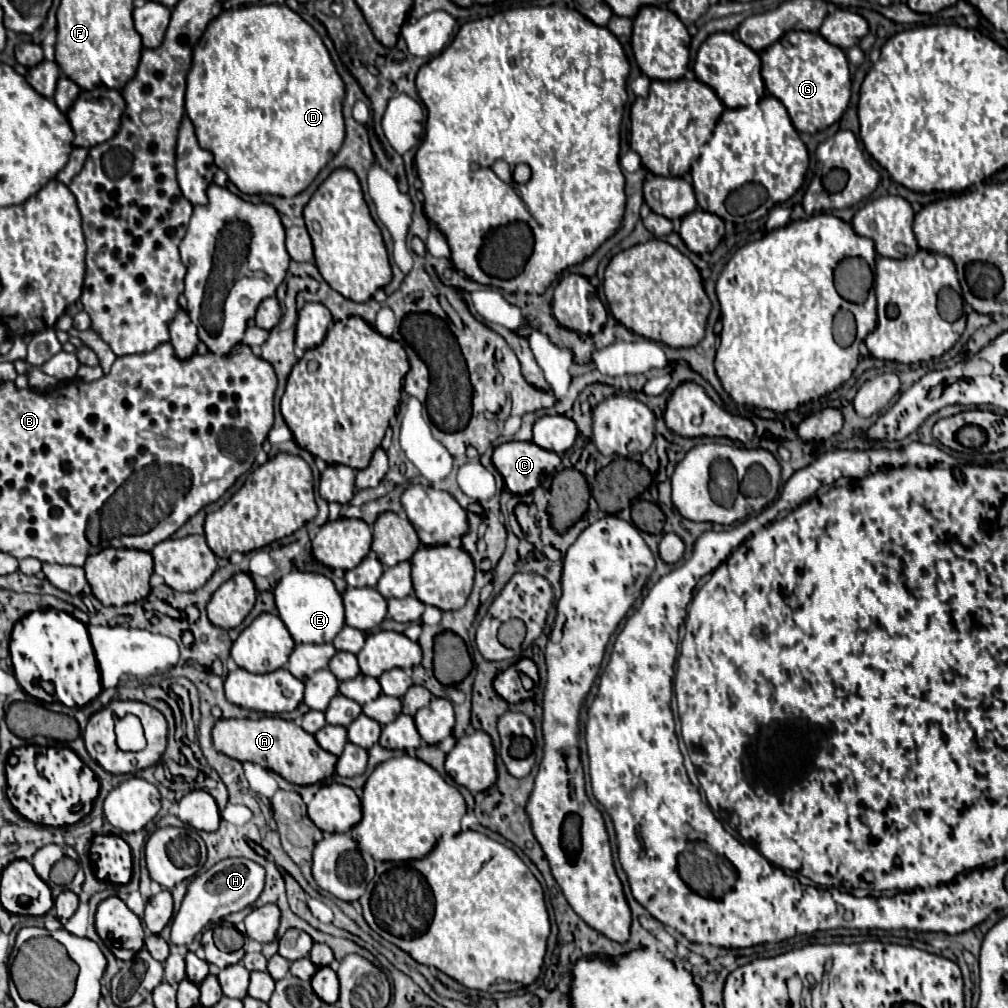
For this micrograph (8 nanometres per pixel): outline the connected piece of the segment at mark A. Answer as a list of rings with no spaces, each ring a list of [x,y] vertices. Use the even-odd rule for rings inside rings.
[[[264,716],[260,720],[218,720],[212,730],[214,746],[218,752],[238,760],[238,762],[254,762],[262,768],[268,768],[288,782],[310,786],[322,782],[334,774],[338,758],[320,748],[316,738],[304,732],[290,720]]]

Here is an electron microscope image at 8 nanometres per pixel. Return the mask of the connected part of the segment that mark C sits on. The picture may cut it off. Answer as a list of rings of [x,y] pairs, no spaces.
[[[506,442],[494,448],[492,462],[496,470],[504,476],[504,482],[512,494],[526,494],[540,486],[542,478],[552,474],[560,466],[560,456],[550,450],[542,450],[534,442]]]

